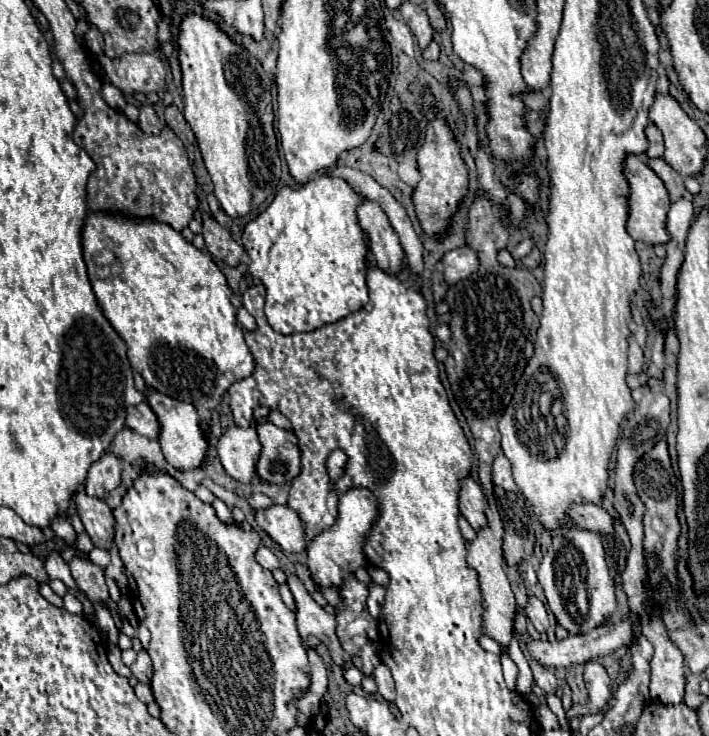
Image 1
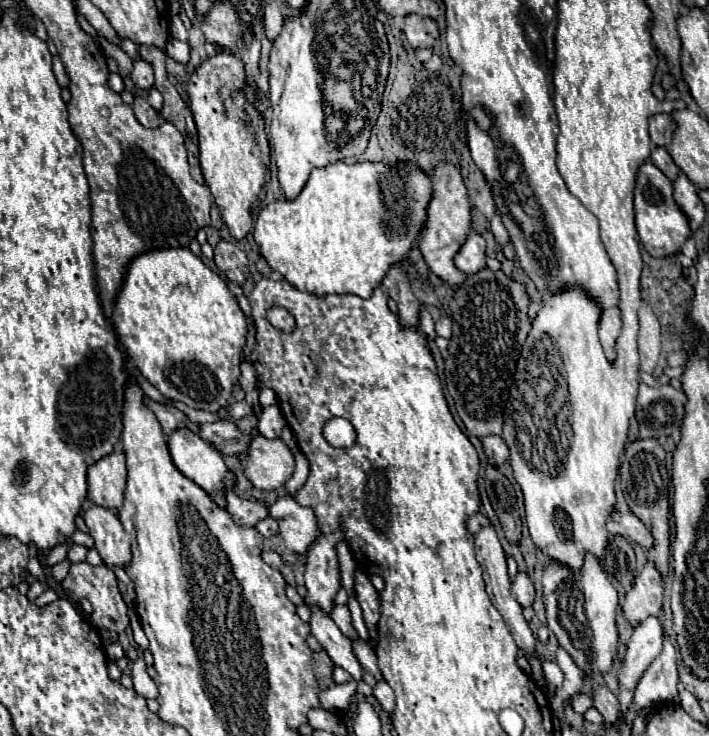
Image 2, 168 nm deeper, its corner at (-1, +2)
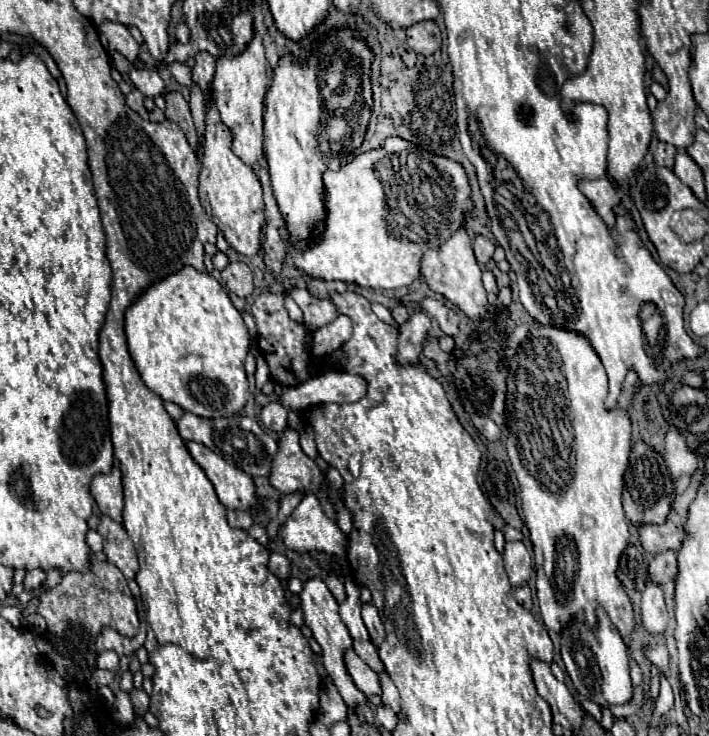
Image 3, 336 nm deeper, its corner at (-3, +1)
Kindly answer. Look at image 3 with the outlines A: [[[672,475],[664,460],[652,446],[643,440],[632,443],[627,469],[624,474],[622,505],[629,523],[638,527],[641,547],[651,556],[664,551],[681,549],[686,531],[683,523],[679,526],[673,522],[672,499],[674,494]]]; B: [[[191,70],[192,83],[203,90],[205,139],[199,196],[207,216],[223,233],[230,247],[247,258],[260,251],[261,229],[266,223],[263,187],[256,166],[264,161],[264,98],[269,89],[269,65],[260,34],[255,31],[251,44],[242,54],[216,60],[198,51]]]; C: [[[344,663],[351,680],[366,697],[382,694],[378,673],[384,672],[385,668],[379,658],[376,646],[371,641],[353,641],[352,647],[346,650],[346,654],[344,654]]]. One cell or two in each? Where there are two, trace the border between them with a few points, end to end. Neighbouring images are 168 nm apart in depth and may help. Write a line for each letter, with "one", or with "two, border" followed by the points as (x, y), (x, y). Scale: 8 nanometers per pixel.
A: two, border (670, 517), (662, 523), (641, 523), (637, 526)
B: two, border (216, 60), (211, 79), (211, 97), (220, 120), (230, 130), (232, 151), (255, 169)
C: two, border (352, 647), (364, 661), (377, 673)

